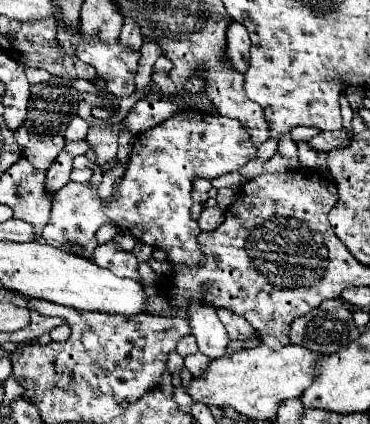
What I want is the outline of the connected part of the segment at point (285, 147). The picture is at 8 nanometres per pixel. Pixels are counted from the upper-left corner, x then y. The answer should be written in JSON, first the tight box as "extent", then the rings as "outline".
{"extent":[278,135,297,158],"outline":[[[284,135],[279,139],[278,152],[287,158],[297,157],[297,144],[290,138],[289,135]]]}

